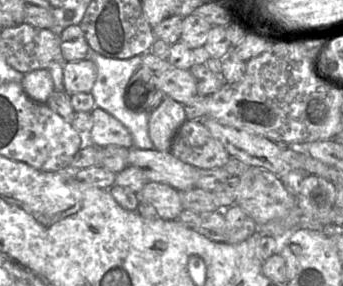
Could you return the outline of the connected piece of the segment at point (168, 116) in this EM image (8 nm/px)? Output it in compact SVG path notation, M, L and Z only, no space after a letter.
M166 96L159 107L149 114L148 132L153 148L169 151L174 136L186 120L184 105Z

